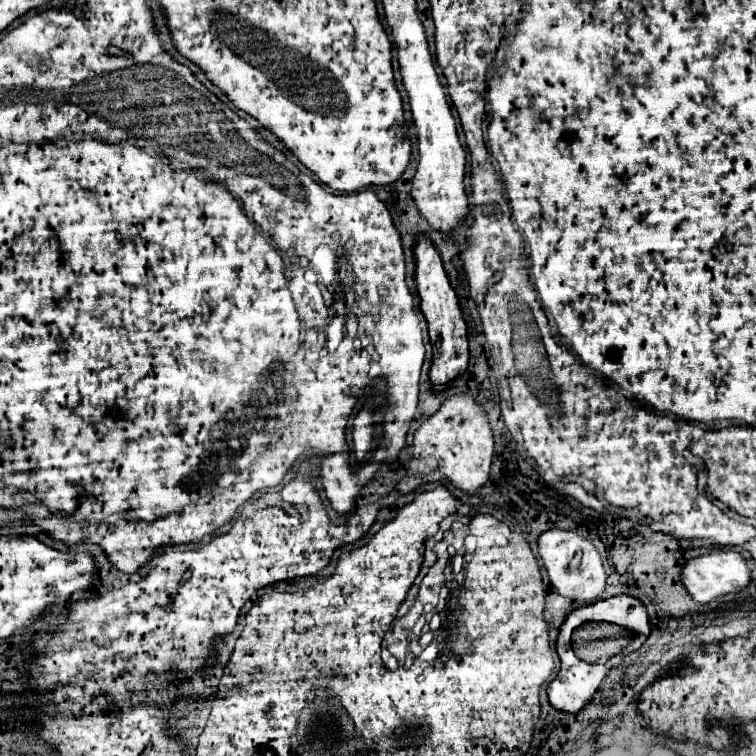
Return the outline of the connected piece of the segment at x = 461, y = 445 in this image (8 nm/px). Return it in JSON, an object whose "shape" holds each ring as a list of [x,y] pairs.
{"shape":[[[457,395],[447,399],[441,409],[429,417],[413,439],[413,459],[407,477],[399,481],[401,493],[411,493],[427,483],[449,481],[467,495],[475,495],[489,479],[493,459],[493,433],[485,409],[473,401],[471,395]]]}

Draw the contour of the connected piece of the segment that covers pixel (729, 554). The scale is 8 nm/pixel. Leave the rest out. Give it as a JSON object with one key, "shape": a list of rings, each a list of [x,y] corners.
{"shape":[[[713,549],[711,553],[689,559],[681,571],[681,585],[697,603],[709,603],[727,593],[739,593],[751,581],[751,571],[747,561],[733,549]]]}

